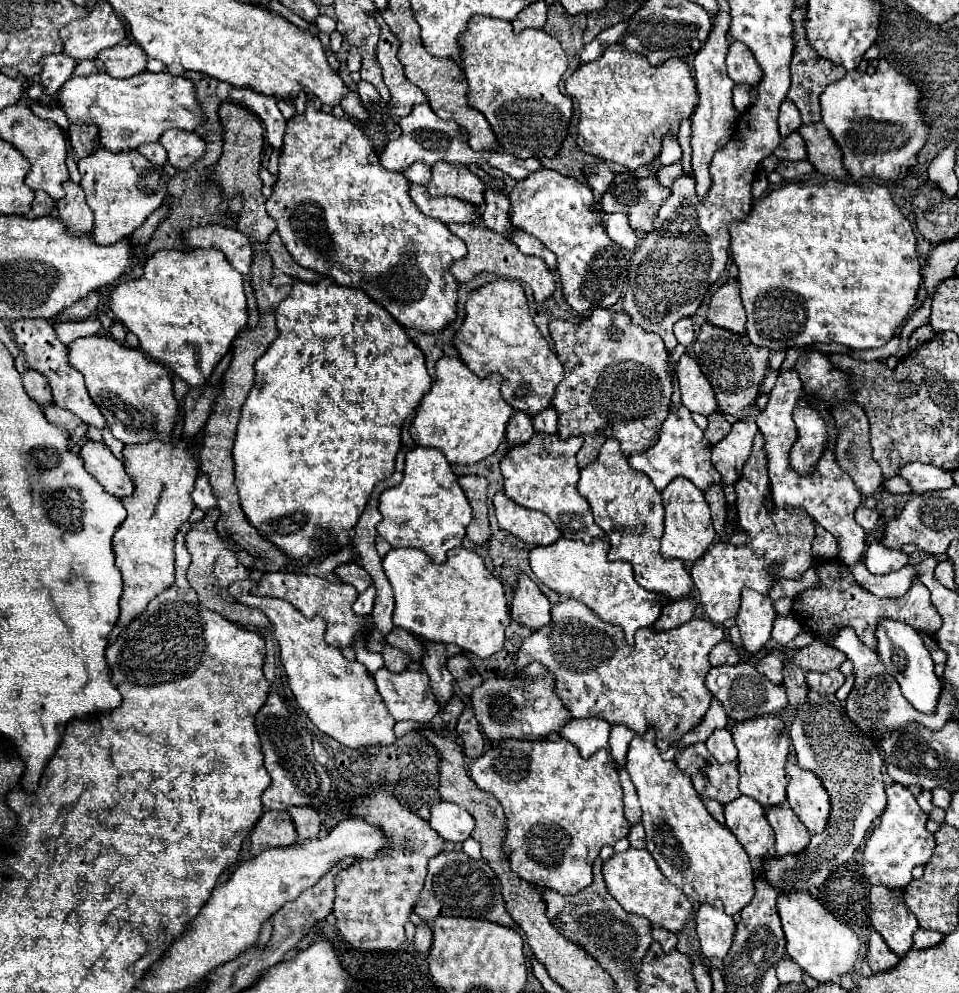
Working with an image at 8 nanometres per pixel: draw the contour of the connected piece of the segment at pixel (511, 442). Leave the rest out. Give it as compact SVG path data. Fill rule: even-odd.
M516 411L508 423L508 433L506 433L506 441L508 441L508 447L514 447L514 445L520 445L520 443L526 443L530 441L530 437L534 435L534 427L532 427L532 417L526 415L526 413L520 413Z

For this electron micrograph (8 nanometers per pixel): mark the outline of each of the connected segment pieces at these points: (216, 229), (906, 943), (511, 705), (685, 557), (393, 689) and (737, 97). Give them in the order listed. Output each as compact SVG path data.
M200 225L182 233L182 241L190 249L200 247L220 249L238 273L242 273L244 277L250 275L250 263L252 263L250 239L240 231L222 225Z
M882 885L870 889L870 923L898 957L904 957L912 949L912 935L918 923L914 913L904 905L902 889L890 891Z
M530 663L520 677L486 679L478 689L474 689L470 703L484 733L494 741L544 739L552 731L560 731L570 721L570 713L554 693L554 677L540 663Z
M676 477L664 491L662 491L662 501L666 509L666 521L664 521L664 535L662 535L662 547L660 555L664 559L682 559L682 561L698 561L706 549L710 549L716 533L712 527L712 517L708 503L704 501L704 493L696 489L692 481L686 477Z
M384 667L374 673L378 693L396 721L412 719L428 723L440 713L440 705L430 689L428 675L420 671L390 673Z
M736 85L734 87L734 107L736 107L736 111L744 111L744 109L750 107L750 95L752 95L750 85Z

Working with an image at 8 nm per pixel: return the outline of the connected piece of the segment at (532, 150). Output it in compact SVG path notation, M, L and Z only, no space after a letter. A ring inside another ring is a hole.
M476 15L472 21L468 21L466 31L460 35L460 51L460 67L468 81L468 105L482 111L482 115L492 125L502 149L522 159L554 157L568 135L572 117L572 99L558 89L558 83L568 69L568 61L560 43L544 31L524 29L516 35L512 33L510 21Z

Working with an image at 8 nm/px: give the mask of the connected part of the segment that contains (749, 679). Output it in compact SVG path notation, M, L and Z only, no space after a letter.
M750 663L712 667L710 673L706 675L706 687L712 693L712 697L722 703L728 719L732 719L732 721L746 721L746 719L754 719L754 717L760 717L760 715L772 715L778 709L788 705L784 685L770 683Z

